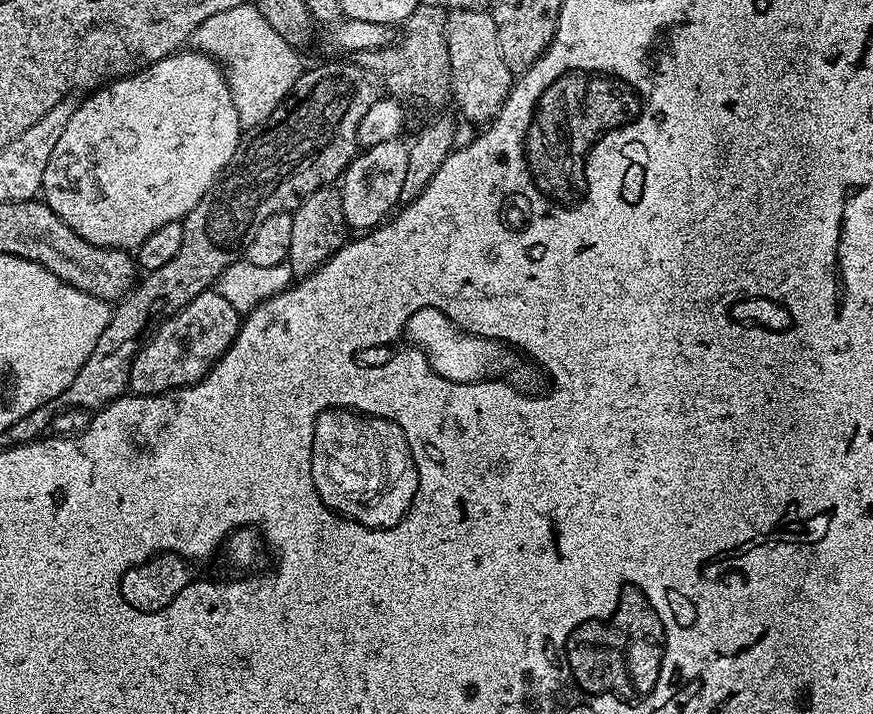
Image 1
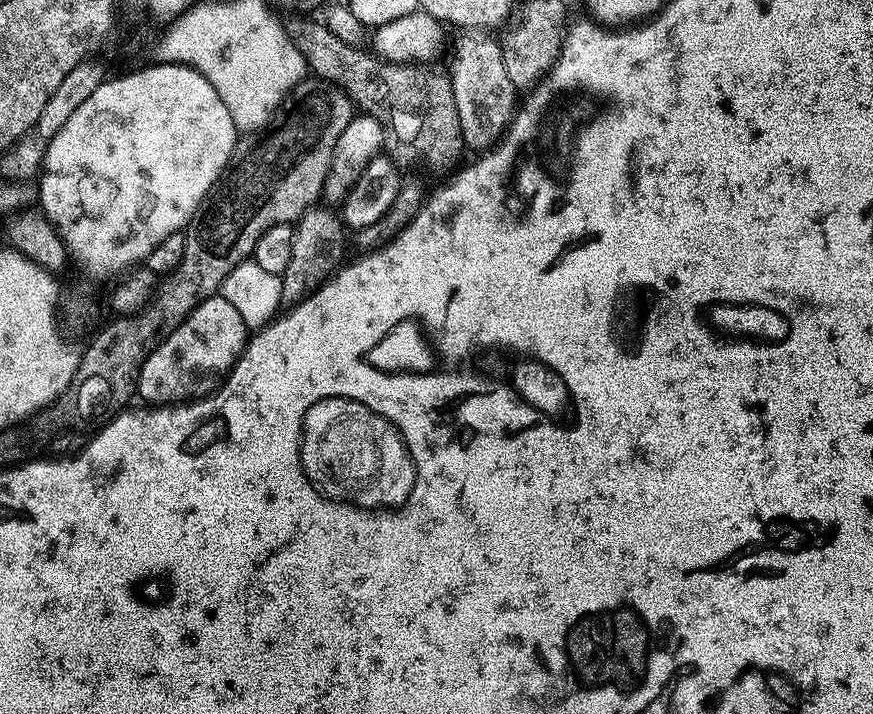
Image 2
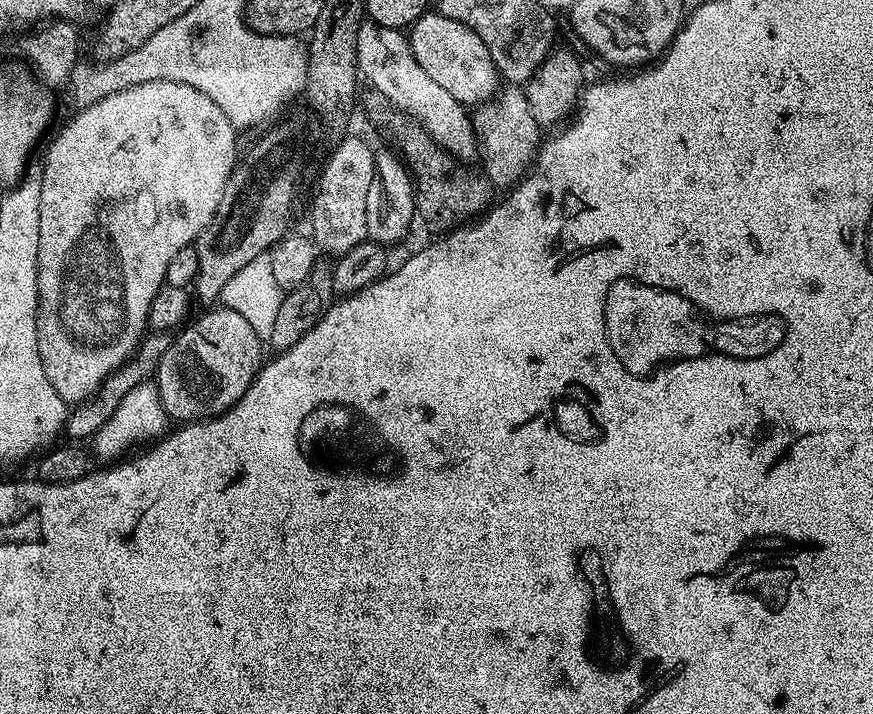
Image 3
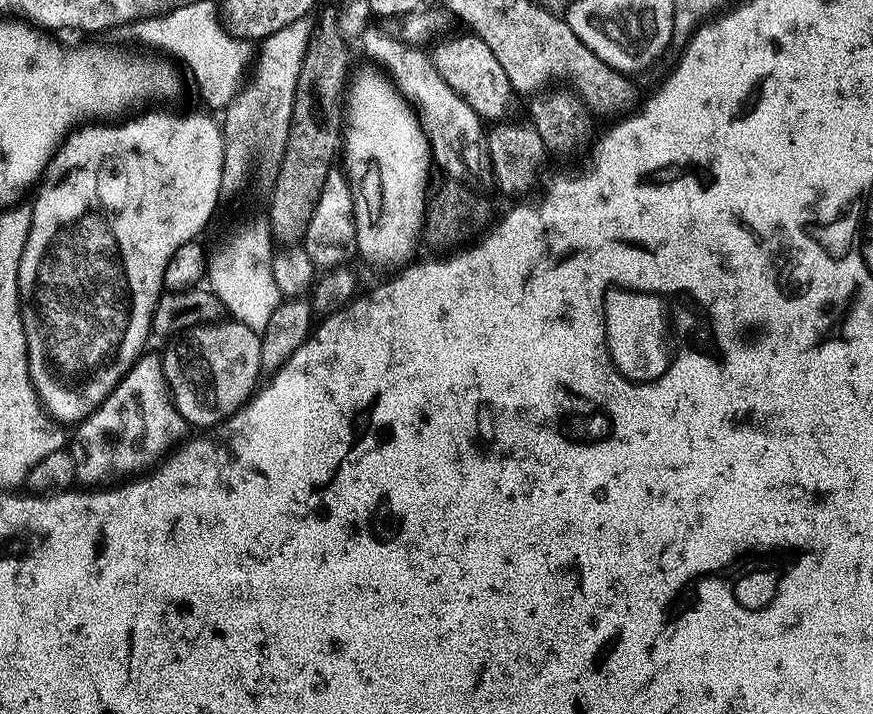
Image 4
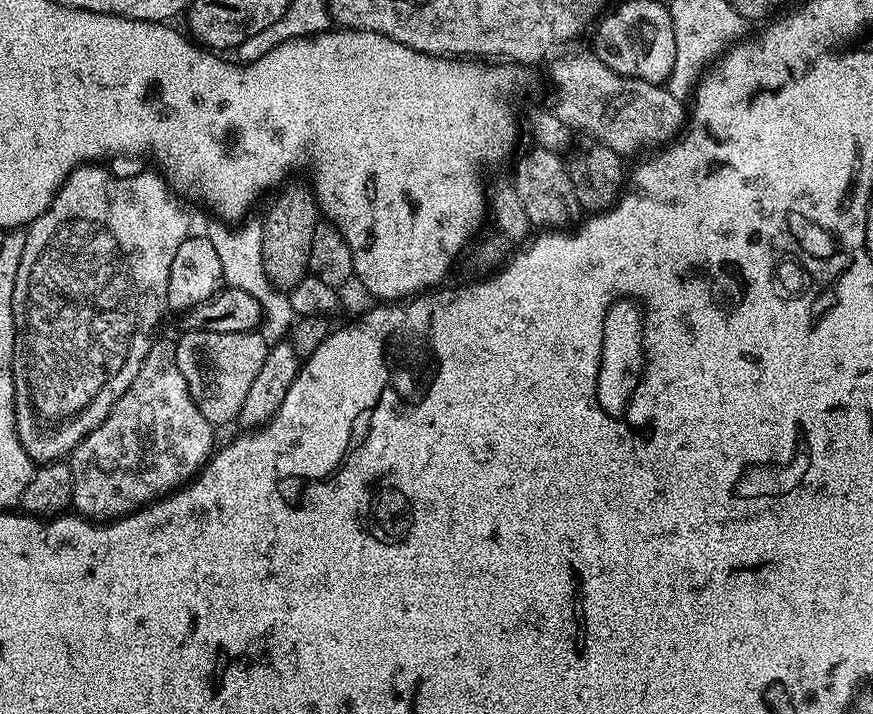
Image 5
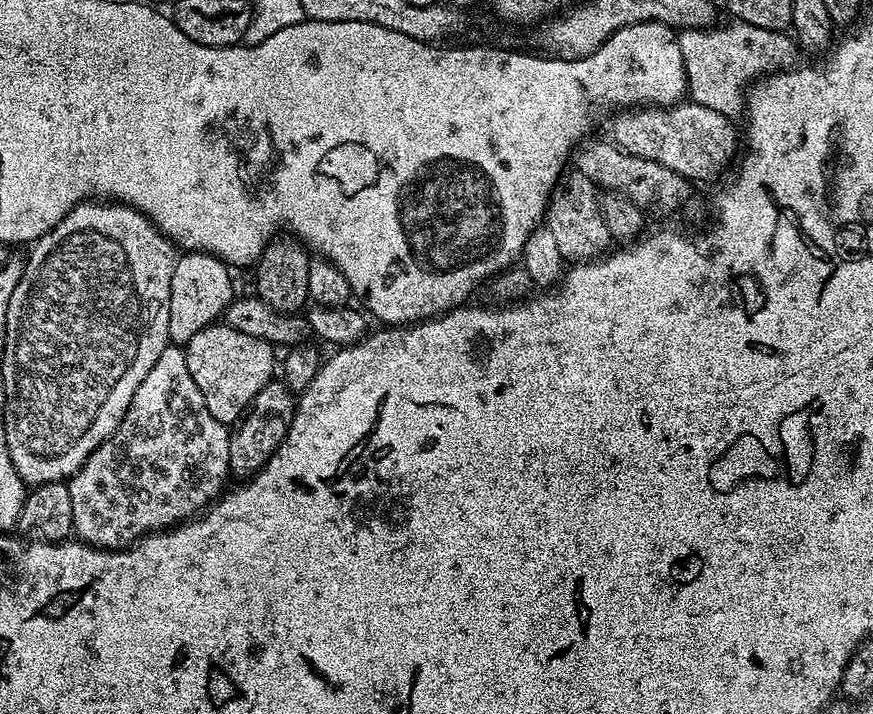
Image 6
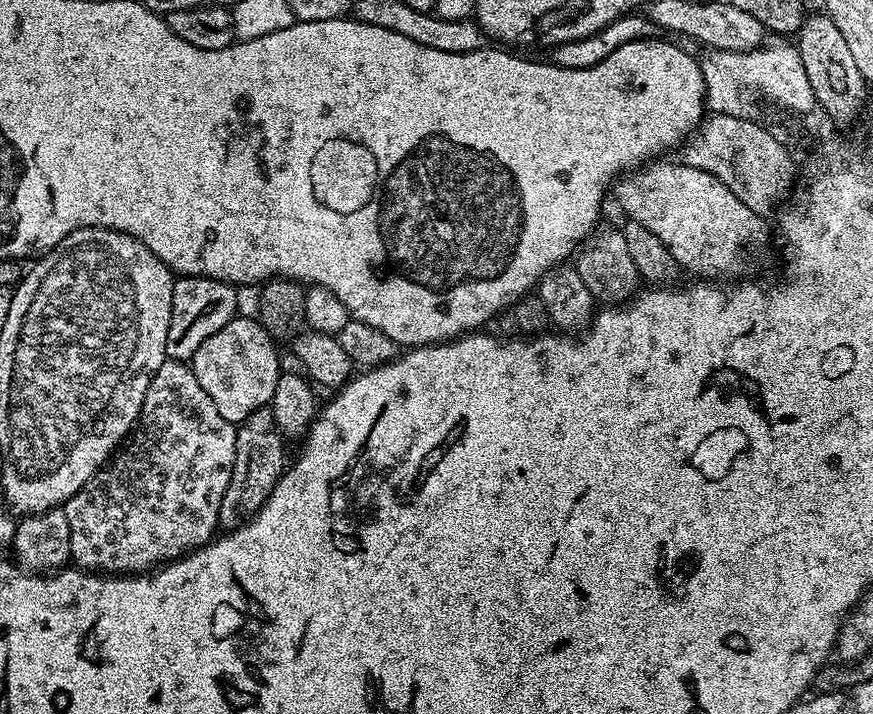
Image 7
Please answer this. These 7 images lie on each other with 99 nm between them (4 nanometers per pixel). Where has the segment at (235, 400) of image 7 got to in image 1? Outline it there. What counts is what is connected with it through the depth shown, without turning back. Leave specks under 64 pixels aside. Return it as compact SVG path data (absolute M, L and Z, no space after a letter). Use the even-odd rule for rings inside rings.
M214 290L198 294L194 302L190 302L173 316L167 317L147 337L144 347L137 352L130 366L129 389L137 396L153 396L159 392L169 392L172 388L185 388L188 384L196 384L216 365L216 361L224 355L224 351L236 341L241 319L241 313L236 312L234 306L230 306L230 302L222 298L222 294Z

